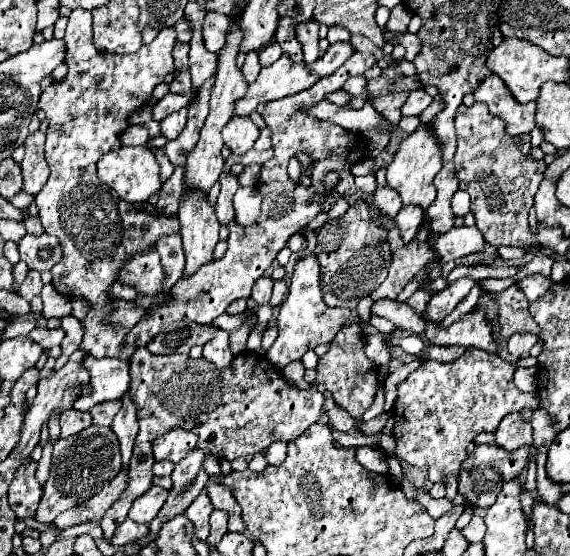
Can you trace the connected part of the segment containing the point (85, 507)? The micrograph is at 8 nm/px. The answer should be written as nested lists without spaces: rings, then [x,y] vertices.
[[[125,467],[99,495],[95,495],[95,497],[79,503],[77,507],[72,507],[61,513],[59,517],[55,517],[53,523],[59,529],[65,529],[71,525],[101,521],[105,511],[117,501],[117,497],[121,497],[127,483],[129,483],[129,469]]]

